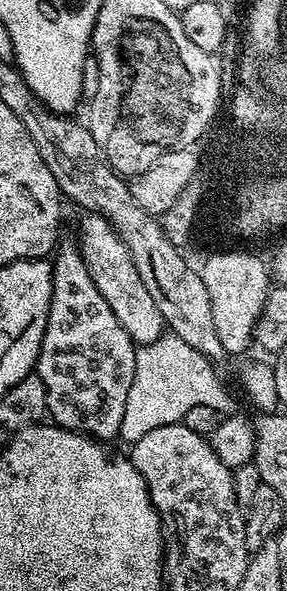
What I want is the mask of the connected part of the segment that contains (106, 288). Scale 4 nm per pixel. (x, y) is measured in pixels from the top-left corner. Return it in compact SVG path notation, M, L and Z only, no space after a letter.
M90 213L83 217L79 223L77 246L97 289L105 297L105 301L109 301L109 307L121 321L125 333L129 333L132 343L142 345L157 341L165 334L161 309L157 309L153 297L149 297L149 289L145 289L145 281L141 281L141 273L137 273L137 265L133 265L129 249L113 230L108 219Z

